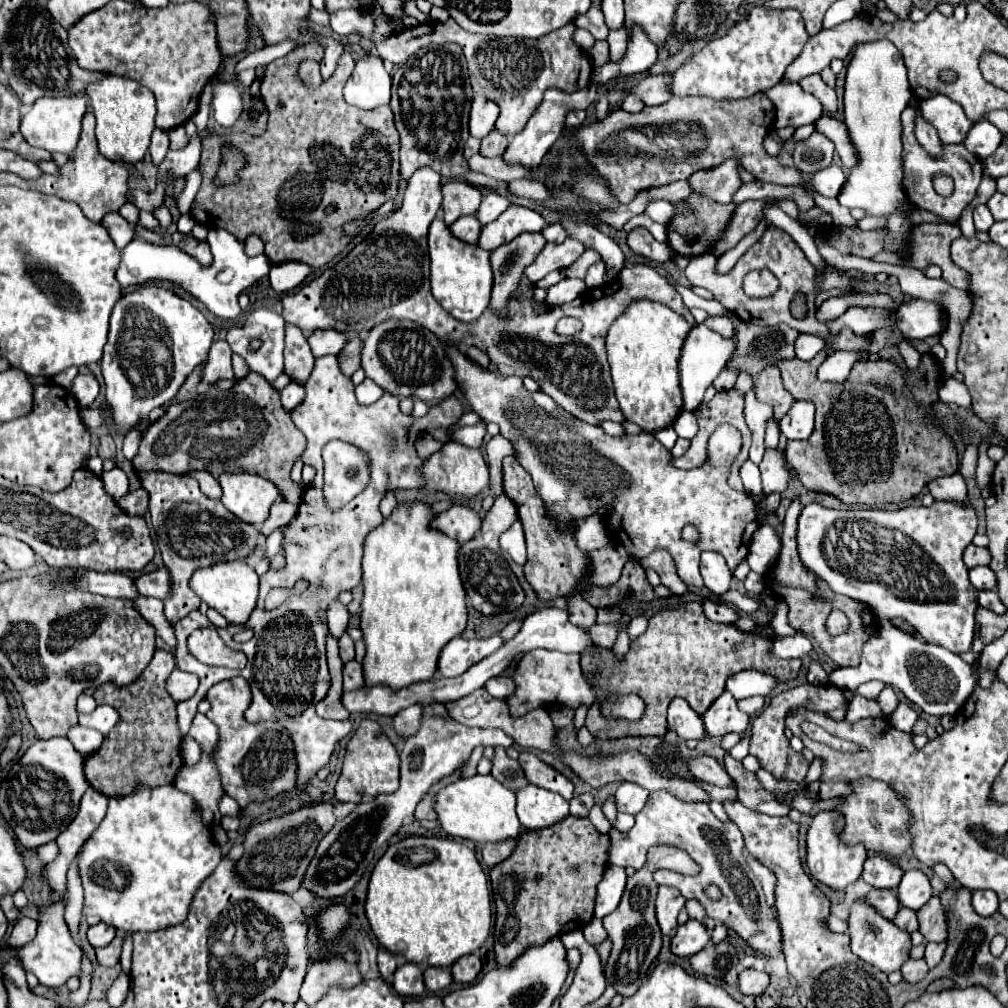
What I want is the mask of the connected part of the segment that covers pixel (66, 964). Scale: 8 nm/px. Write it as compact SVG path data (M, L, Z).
M58 900L50 908L40 908L40 918L38 918L38 934L32 942L26 946L18 948L18 958L24 964L24 970L30 970L36 974L40 984L58 988L64 986L70 978L80 978L82 976L82 950L76 946L76 942L70 936L68 924L64 920L64 906L66 902Z

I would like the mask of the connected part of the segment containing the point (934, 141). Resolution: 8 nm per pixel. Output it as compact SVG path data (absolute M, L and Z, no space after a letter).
M916 116L916 140L920 142L920 146L930 152L934 158L940 158L942 156L942 142L934 130L934 126L928 126L928 122L920 116Z

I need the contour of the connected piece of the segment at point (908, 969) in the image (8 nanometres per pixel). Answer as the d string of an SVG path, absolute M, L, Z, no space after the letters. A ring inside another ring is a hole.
M908 960L904 966L902 966L902 976L904 976L904 982L908 984L916 984L920 982L928 972L928 966L924 960Z

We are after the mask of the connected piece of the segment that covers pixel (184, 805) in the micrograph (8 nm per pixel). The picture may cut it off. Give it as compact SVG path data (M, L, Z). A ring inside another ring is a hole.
M158 786L138 788L128 796L110 798L108 814L94 830L94 834L84 842L78 860L86 898L82 912L86 916L100 916L102 922L112 924L122 932L152 932L178 924L186 918L190 900L200 882L214 872L220 860L222 850L214 844L210 830L202 824L200 808L194 804L192 796L174 790L174 786ZM120 872L124 874L124 884L120 890L116 890Z

